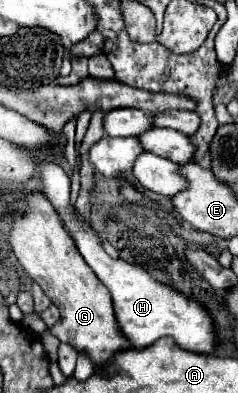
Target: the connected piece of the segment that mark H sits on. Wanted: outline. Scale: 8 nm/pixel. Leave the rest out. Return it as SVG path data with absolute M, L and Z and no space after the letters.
M42 158L38 162L38 176L42 182L44 196L50 200L50 204L60 214L66 230L70 232L70 236L78 248L78 252L82 254L86 264L94 270L98 280L110 290L118 328L120 328L122 336L130 342L130 346L132 348L146 348L146 346L154 344L158 338L170 336L184 350L200 352L200 354L212 352L216 340L214 340L212 318L206 312L206 308L194 300L188 300L178 290L164 286L164 284L158 284L144 268L132 266L120 258L118 260L110 258L102 246L98 232L92 228L90 222L84 220L84 216L78 214L76 206L70 202L70 176L66 174L66 170L58 162L54 162L50 158Z

